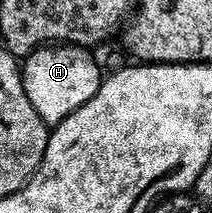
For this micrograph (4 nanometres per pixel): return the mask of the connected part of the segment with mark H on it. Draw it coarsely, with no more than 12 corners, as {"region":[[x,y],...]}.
{"region":[[52,42],[22,61],[23,89],[47,125],[97,94],[86,47]]}

